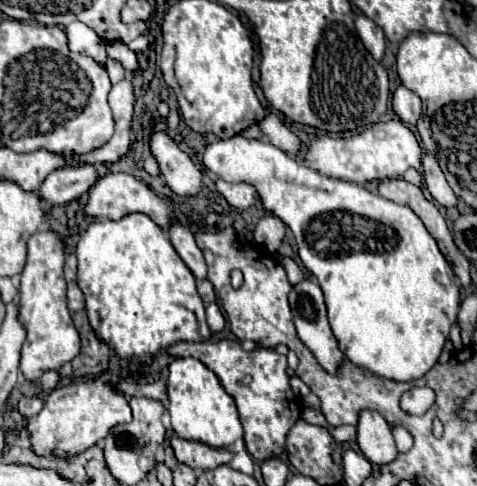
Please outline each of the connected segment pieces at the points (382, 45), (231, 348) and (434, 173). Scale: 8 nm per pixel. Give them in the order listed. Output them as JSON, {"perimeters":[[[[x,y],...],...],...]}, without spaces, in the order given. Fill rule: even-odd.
{"perimeters":[[[[364,15],[356,17],[356,29],[358,29],[358,35],[360,35],[364,47],[372,53],[372,57],[376,57],[376,61],[382,61],[384,51],[386,51],[386,37],[384,37],[382,29]]],[[[198,341],[198,343],[176,343],[168,349],[174,357],[196,357],[208,365],[218,377],[224,389],[236,399],[240,421],[244,427],[244,441],[250,455],[258,461],[278,457],[286,449],[286,435],[290,427],[300,419],[298,397],[290,389],[290,377],[286,375],[286,355],[274,349],[256,347],[254,351],[244,351],[238,341]],[[250,375],[250,383],[242,385],[242,379]]],[[[424,153],[422,155],[422,173],[426,177],[426,187],[430,195],[444,207],[454,207],[456,205],[456,195],[452,193],[444,173],[438,167],[436,155],[434,153]]]]}

